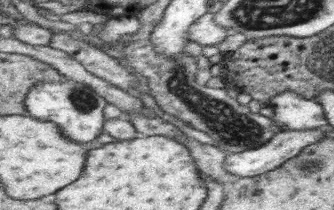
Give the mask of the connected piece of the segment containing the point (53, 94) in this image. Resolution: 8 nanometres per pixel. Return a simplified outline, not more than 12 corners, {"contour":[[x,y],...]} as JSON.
{"contour":[[66,76],[37,83],[24,102],[77,143],[104,133],[108,101]]}

